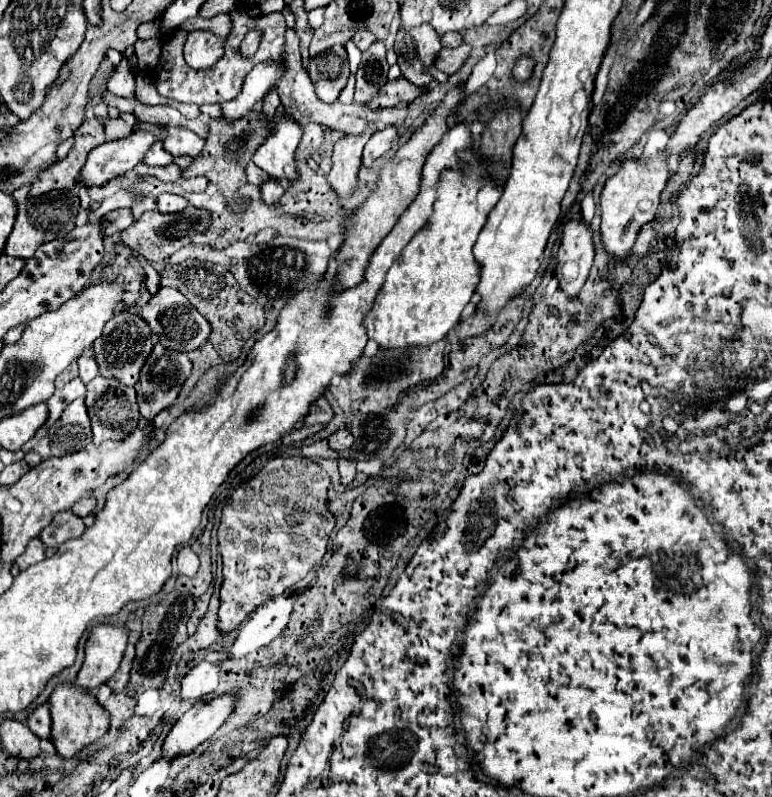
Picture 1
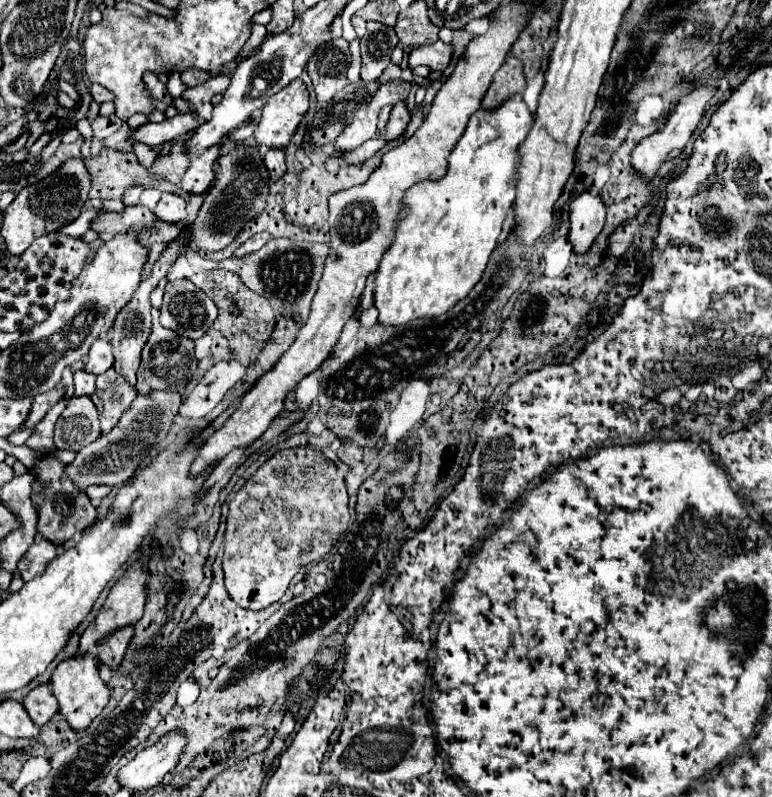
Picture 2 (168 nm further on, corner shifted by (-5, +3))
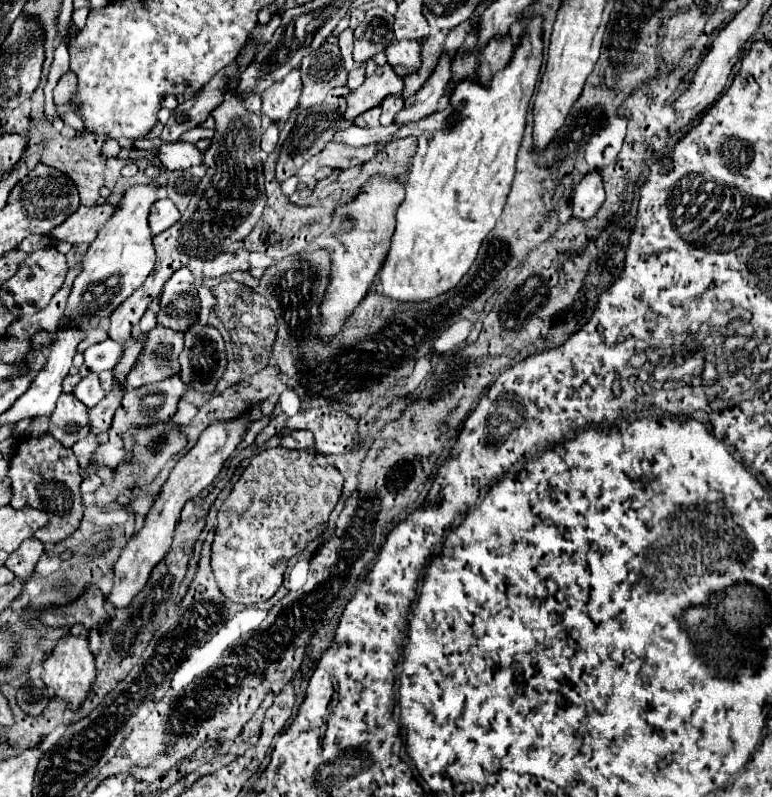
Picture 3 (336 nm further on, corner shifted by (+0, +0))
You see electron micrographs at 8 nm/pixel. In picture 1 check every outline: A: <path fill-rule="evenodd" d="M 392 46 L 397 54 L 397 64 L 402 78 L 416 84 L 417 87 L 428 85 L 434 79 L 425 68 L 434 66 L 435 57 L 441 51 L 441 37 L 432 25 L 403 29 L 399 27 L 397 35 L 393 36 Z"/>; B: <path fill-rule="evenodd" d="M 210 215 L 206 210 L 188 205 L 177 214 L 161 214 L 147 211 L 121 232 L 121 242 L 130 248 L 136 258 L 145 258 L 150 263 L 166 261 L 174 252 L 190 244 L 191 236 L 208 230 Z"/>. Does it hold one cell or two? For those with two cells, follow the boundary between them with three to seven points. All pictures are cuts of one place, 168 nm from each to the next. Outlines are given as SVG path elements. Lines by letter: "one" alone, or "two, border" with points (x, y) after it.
A: one
B: one

